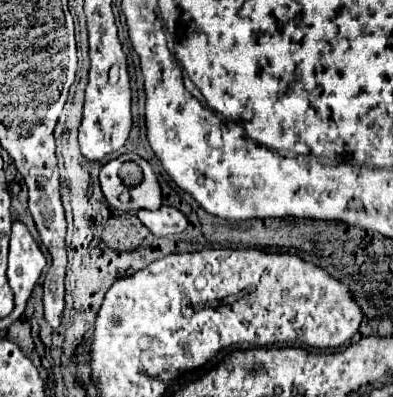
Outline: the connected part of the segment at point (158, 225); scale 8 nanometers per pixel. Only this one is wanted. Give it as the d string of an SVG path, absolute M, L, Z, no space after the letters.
M161 206L159 210L139 210L137 218L155 236L171 236L187 228L187 218L173 206Z

